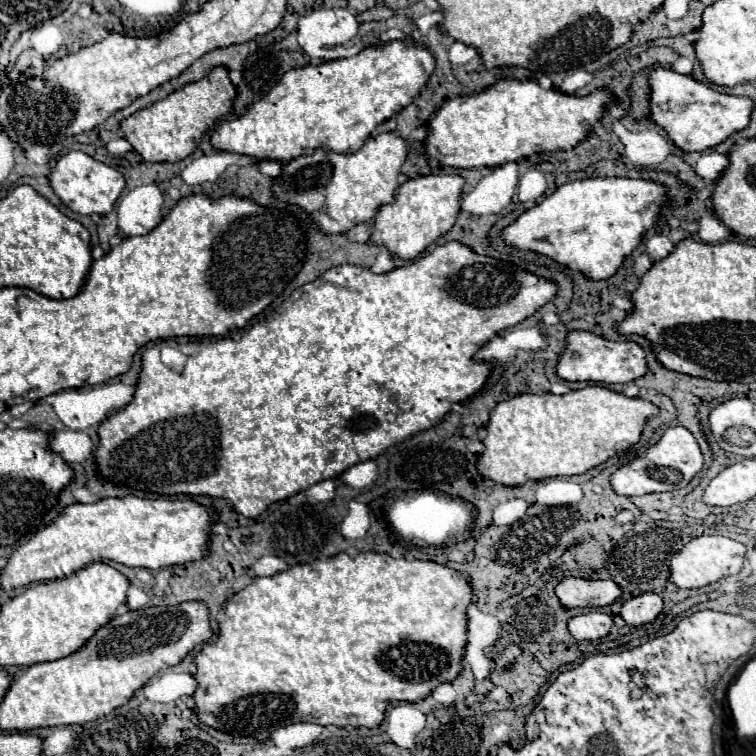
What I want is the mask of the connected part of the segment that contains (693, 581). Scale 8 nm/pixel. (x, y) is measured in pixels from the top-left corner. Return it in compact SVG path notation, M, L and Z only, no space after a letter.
M700 536L692 542L688 542L682 552L678 552L672 558L670 564L670 580L678 588L704 588L708 584L714 584L726 576L738 574L742 570L742 560L746 554L746 546L724 536Z

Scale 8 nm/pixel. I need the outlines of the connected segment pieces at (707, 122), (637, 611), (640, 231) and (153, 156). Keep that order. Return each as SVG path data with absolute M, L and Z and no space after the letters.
M656 68L650 74L650 88L652 120L662 126L672 142L684 152L704 152L718 146L734 132L744 130L754 110L754 102L748 96L720 94L704 82L698 82L692 76L684 76L668 68Z
M640 594L624 602L620 616L628 626L642 626L654 622L662 612L662 598L658 594Z
M588 178L588 180L574 180L560 186L554 194L546 196L540 204L526 210L514 224L504 228L502 236L506 244L516 246L520 250L540 252L550 256L558 264L564 264L572 270L580 270L584 276L592 280L610 278L618 272L624 258L630 256L638 244L642 242L644 234L654 226L660 216L664 202L668 200L668 188L664 184L642 180L642 178Z
M216 66L202 80L190 82L168 94L164 100L128 116L120 122L120 130L146 162L180 162L198 148L204 132L212 128L216 120L232 112L234 98L236 88L228 78L228 70L224 66Z

